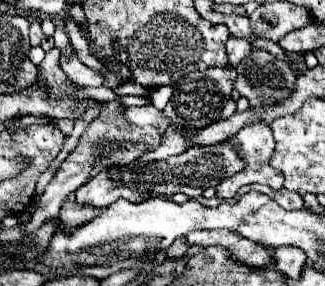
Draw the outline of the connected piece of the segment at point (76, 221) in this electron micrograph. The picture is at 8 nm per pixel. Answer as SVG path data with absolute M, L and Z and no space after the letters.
M66 201L60 209L60 221L68 227L80 227L84 223L88 223L90 219L94 219L100 211L96 207L90 207L90 205L78 205L78 203L72 203L72 201Z

